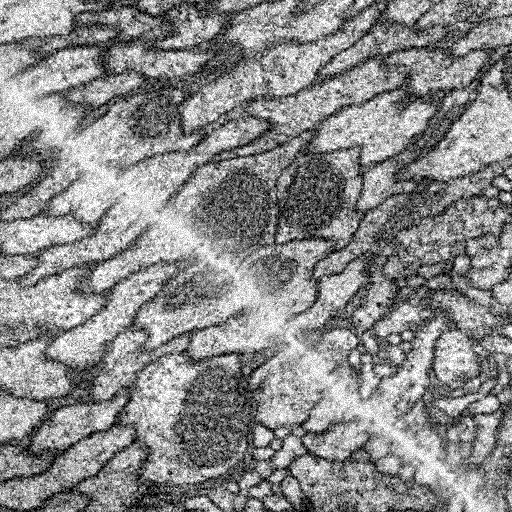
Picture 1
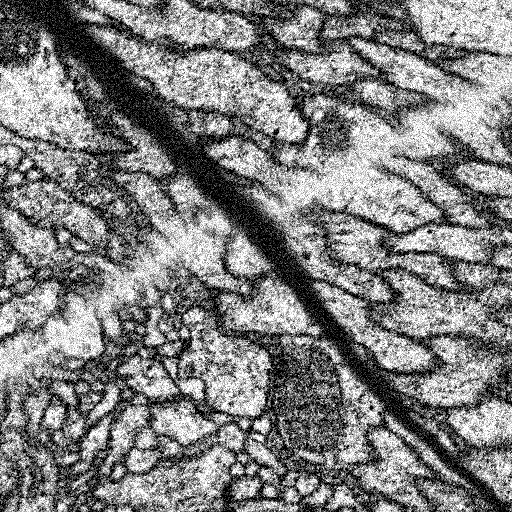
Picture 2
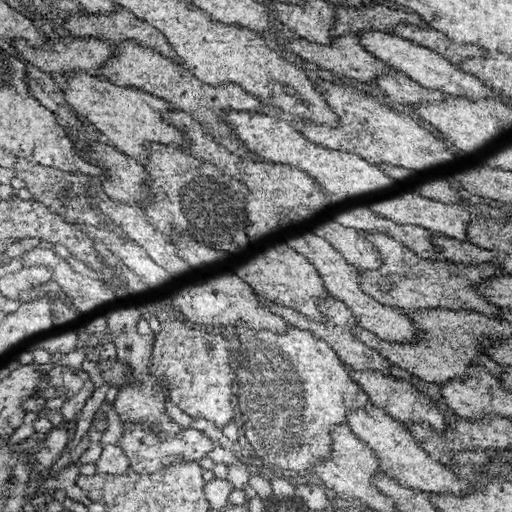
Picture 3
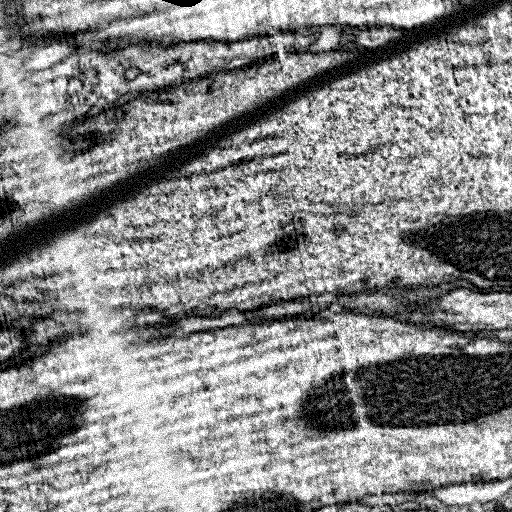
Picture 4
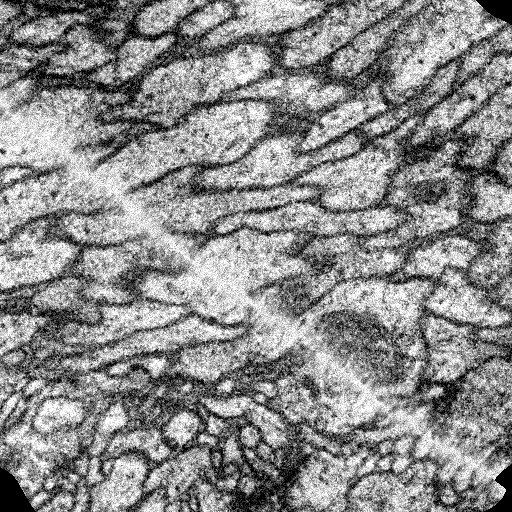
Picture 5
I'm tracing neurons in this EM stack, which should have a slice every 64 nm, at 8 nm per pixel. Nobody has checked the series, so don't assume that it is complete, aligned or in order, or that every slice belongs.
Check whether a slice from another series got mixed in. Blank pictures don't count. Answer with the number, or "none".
4

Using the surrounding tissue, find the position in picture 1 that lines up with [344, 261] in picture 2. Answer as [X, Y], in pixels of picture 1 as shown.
[147, 237]

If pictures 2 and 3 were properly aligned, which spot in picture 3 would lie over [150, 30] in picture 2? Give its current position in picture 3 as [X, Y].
[187, 9]

